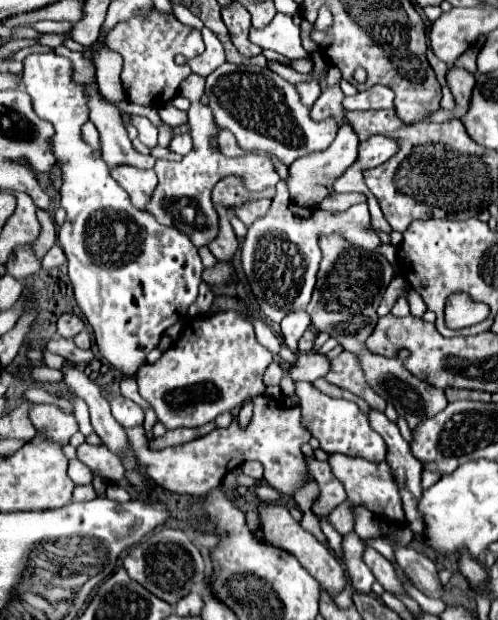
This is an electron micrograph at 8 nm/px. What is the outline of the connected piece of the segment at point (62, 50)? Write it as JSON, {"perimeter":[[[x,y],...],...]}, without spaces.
{"perimeter":[[[63,45],[53,48],[52,52],[70,59],[74,68],[74,80],[76,82],[85,85],[97,84],[96,69],[82,53],[70,51]]]}

